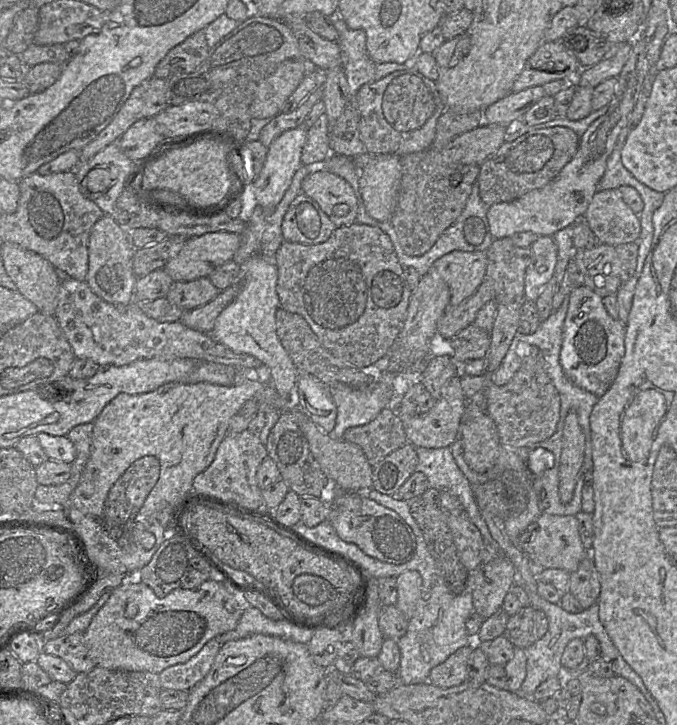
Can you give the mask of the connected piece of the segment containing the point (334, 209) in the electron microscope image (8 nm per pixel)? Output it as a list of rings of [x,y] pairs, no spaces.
[[[311,168],[301,191],[318,203],[338,228],[356,222],[358,200],[352,186],[342,177],[323,168]]]

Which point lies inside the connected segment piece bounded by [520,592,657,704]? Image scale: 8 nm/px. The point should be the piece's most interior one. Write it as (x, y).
(544, 656)

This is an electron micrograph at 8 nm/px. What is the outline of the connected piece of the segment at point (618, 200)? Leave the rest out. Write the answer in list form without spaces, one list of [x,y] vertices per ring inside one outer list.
[[[618,188],[598,190],[582,220],[601,244],[615,246],[638,241],[640,238],[639,215],[623,201]]]

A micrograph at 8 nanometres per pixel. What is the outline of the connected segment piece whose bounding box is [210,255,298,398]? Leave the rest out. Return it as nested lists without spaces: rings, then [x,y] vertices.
[[[255,255],[241,264],[241,290],[216,318],[210,335],[216,342],[235,353],[257,358],[269,371],[270,385],[282,398],[288,398],[295,395],[298,370],[276,333],[275,314],[280,308],[276,291],[277,279],[277,267],[273,259]]]

